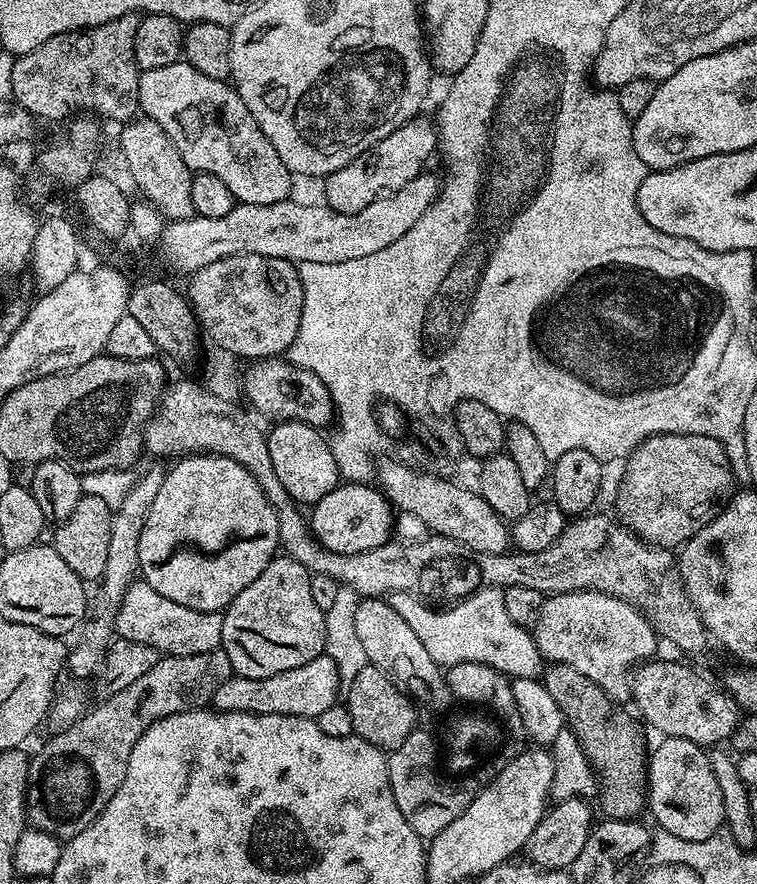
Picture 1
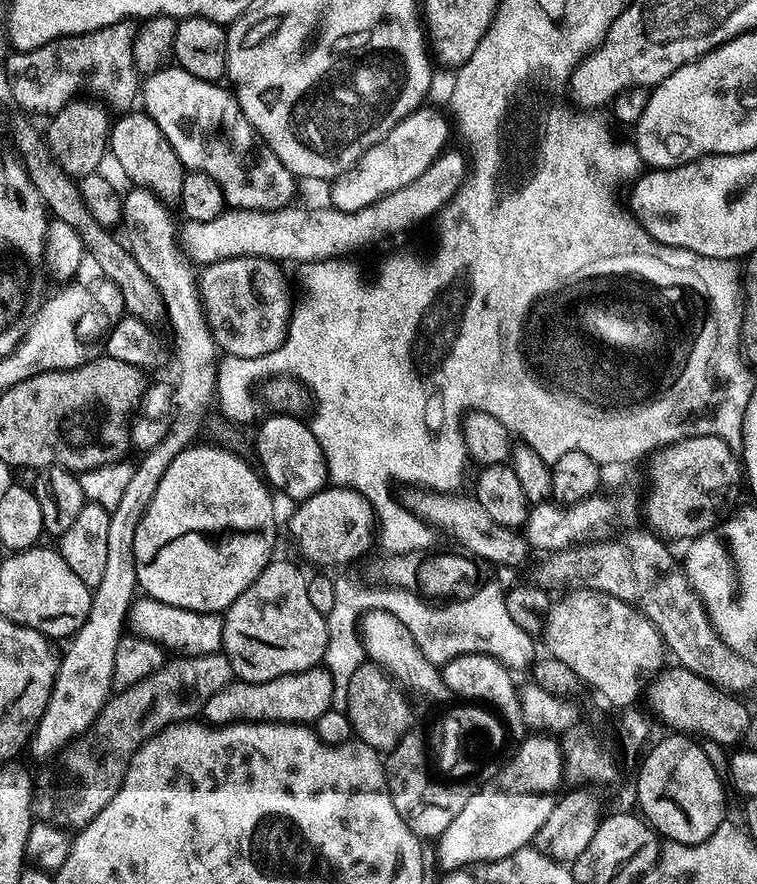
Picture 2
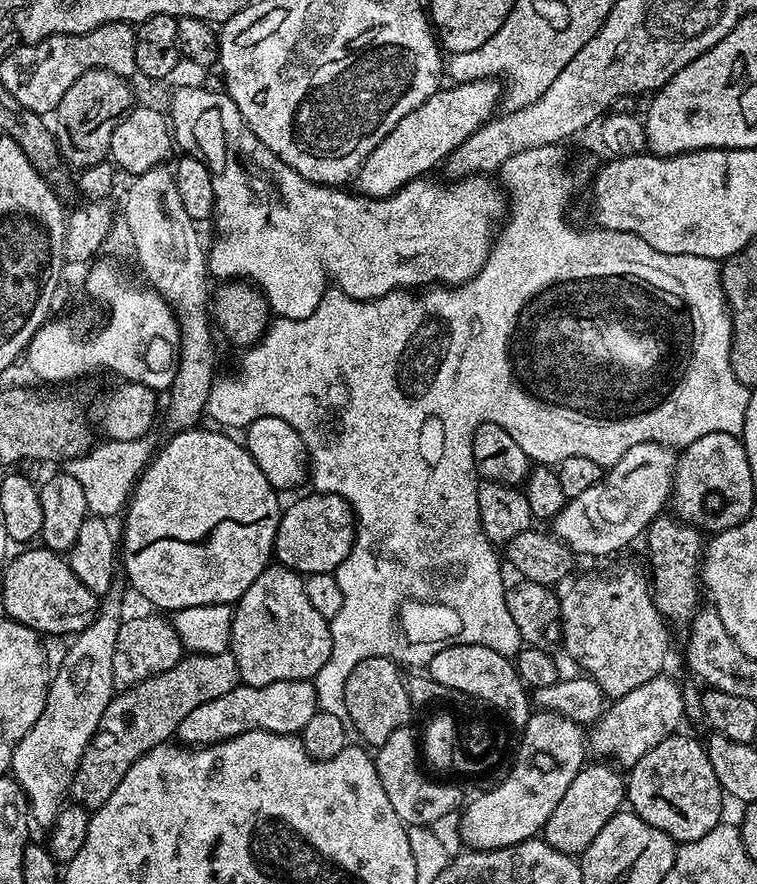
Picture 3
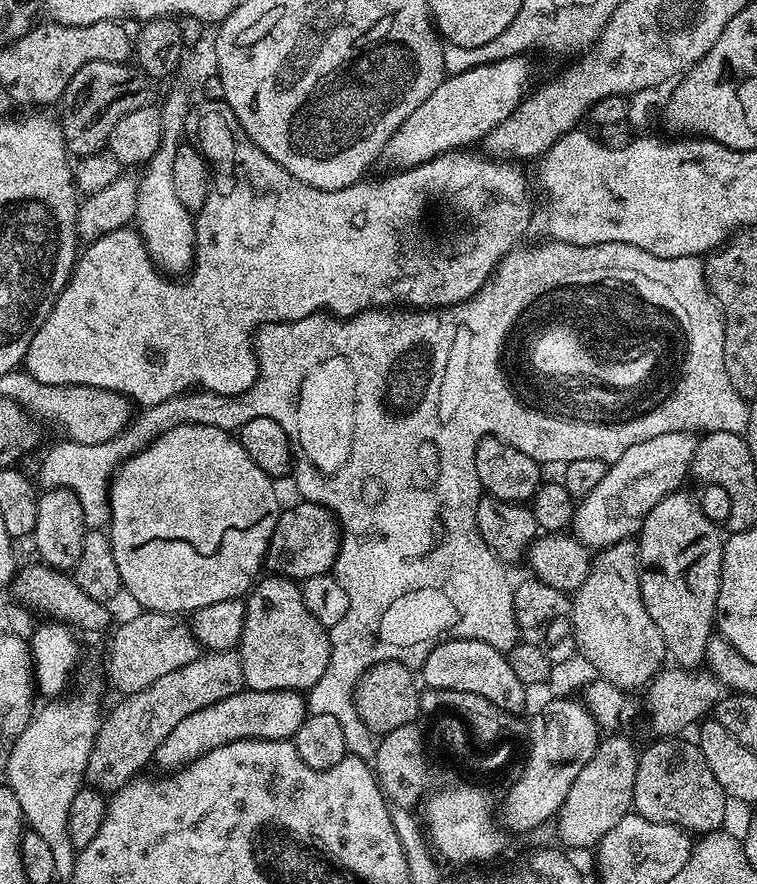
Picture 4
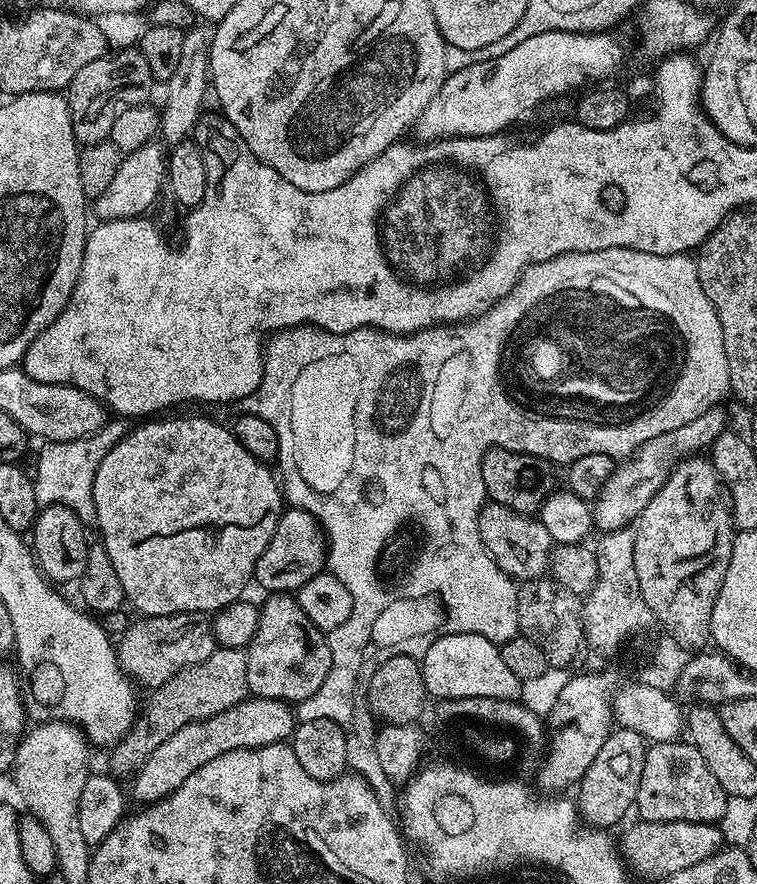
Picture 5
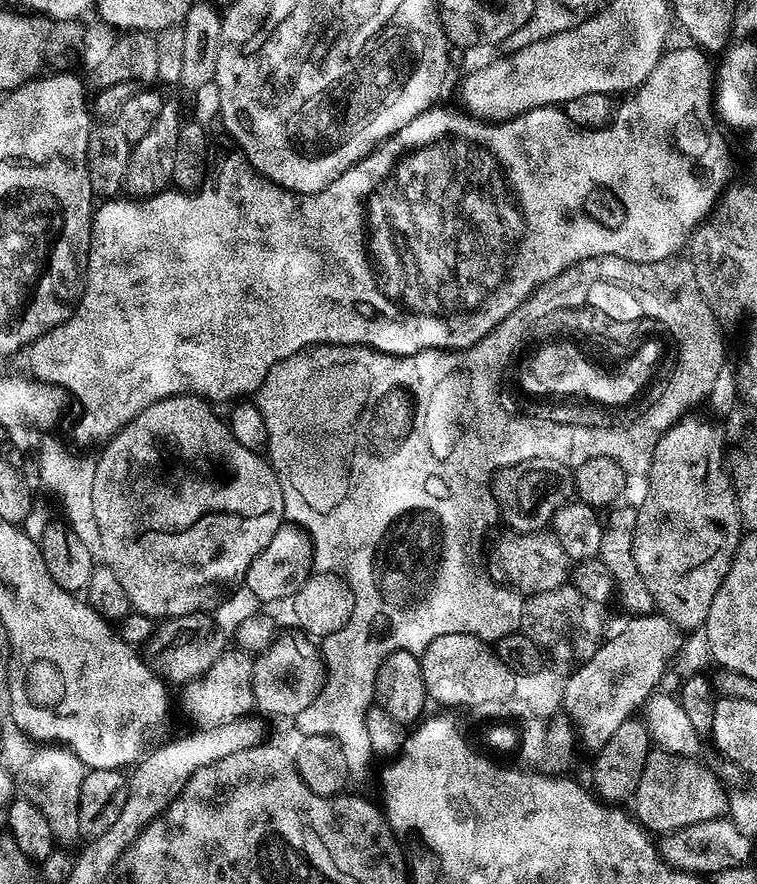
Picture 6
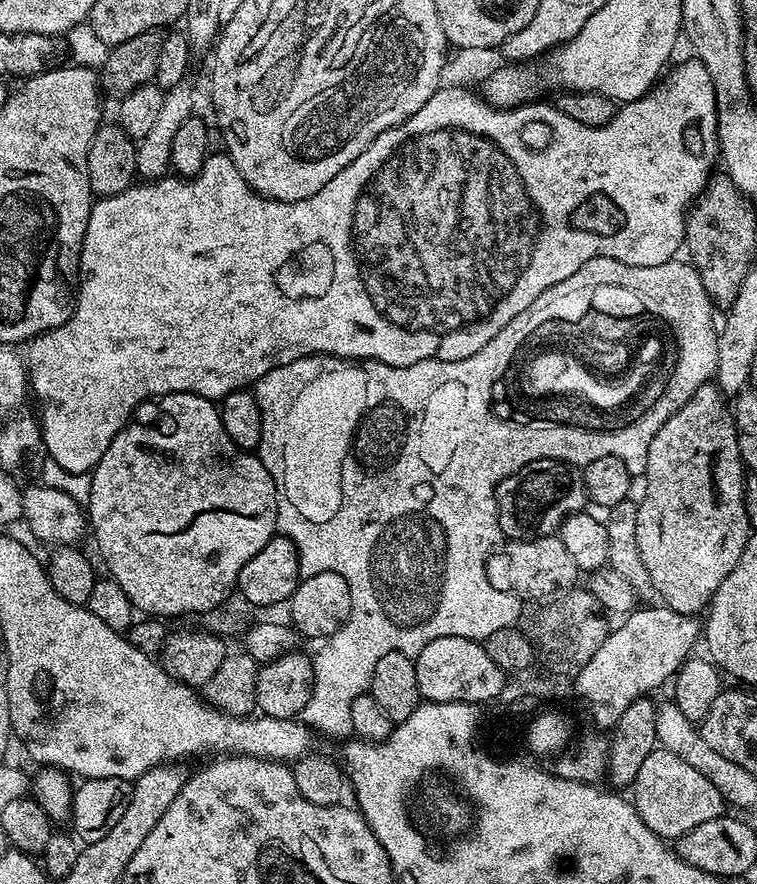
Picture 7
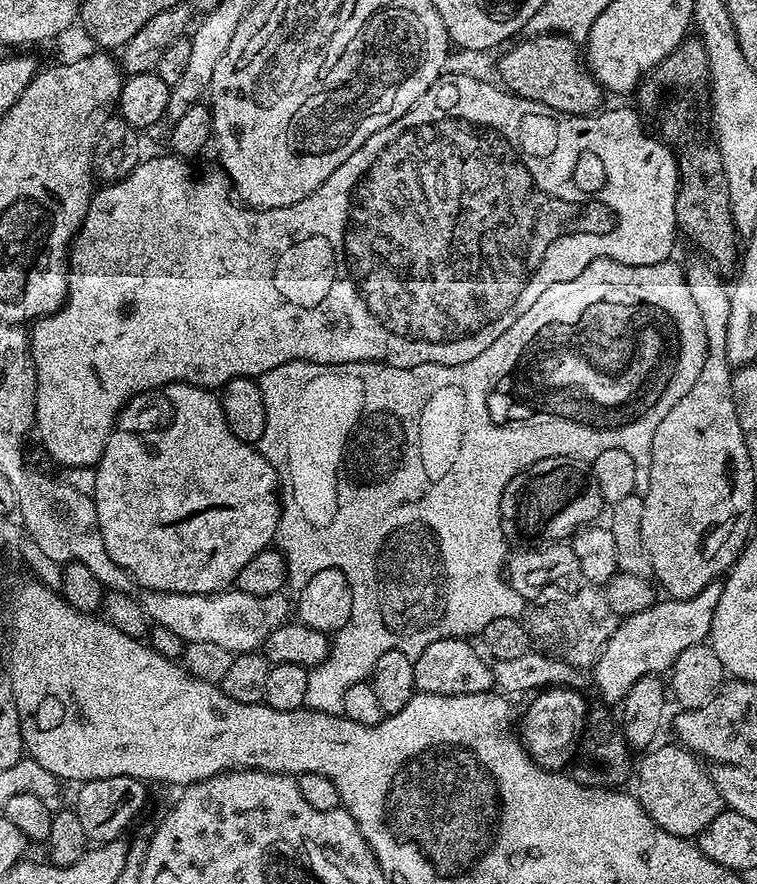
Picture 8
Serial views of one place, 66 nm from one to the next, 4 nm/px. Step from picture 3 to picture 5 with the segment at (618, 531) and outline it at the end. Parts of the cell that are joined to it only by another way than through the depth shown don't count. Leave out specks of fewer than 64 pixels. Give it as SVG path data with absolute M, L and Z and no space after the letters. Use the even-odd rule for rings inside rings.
M694 418L694 422L690 422L686 426L678 426L678 430L658 434L658 438L647 440L640 445L631 456L621 463L624 464L621 468L619 465L613 471L606 486L596 497L594 501L595 527L601 533L629 527L640 515L646 502L650 502L650 498L654 498L654 494L666 482L666 478L672 472L672 467L676 465L677 460L707 449L723 433L720 424L704 424L704 420Z

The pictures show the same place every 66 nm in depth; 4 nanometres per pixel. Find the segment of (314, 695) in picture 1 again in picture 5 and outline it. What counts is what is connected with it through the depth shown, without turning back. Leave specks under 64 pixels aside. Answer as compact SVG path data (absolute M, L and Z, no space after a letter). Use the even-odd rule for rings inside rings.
M253 695L230 706L230 710L222 710L222 714L190 722L182 726L182 730L174 730L174 734L170 734L170 738L166 738L166 742L162 742L162 746L158 746L158 750L154 750L154 754L150 754L150 758L146 758L144 765L135 772L131 781L131 799L133 796L140 806L156 804L174 794L174 790L178 790L178 786L182 786L182 782L186 782L186 778L194 774L194 770L206 766L206 762L218 758L218 754L230 754L230 750L261 748L287 741L297 723L293 705L284 700Z

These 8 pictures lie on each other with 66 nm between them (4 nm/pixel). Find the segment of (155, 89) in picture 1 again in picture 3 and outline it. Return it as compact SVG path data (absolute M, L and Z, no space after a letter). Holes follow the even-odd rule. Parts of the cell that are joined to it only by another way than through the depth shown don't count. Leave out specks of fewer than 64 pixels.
M180 88L172 96L170 111L173 133L192 132L194 139L208 140L206 160L212 171L216 195L216 241L207 249L207 271L213 277L216 275L217 281L235 281L237 278L252 281L277 317L301 320L314 314L329 287L328 276L332 276L336 283L333 285L350 299L376 300L396 289L459 286L482 270L486 258L492 253L498 225L510 208L505 189L491 175L465 176L463 180L455 181L454 186L448 183L441 188L433 178L417 178L403 184L393 196L381 196L375 202L359 194L347 196L339 187L313 184L279 160L250 130L227 91L219 91Z

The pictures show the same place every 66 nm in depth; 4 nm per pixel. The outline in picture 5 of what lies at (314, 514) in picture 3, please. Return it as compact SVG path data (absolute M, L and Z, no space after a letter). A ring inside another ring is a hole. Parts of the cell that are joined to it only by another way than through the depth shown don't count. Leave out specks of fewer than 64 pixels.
M289 507L281 511L278 526L274 526L274 534L258 558L254 580L265 588L265 593L292 594L310 582L310 578L325 571L327 559L328 546L319 520L306 510Z

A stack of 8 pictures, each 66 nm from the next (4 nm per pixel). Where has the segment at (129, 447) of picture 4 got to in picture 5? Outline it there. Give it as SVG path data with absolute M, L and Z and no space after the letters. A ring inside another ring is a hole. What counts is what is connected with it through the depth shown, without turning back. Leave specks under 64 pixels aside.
M112 418L104 427L98 429L92 436L78 438L76 441L47 441L36 460L36 472L34 471L34 494L37 505L64 504L86 526L96 523L96 507L92 491L94 490L94 476L98 474L98 466L106 454L110 454L112 447L123 436L128 435L130 428L123 419Z

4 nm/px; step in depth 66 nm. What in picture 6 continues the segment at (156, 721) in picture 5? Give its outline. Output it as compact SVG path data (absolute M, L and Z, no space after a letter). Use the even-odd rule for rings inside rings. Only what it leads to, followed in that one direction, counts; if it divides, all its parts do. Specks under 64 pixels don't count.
M225 650L198 678L189 680L179 689L180 708L193 720L196 726L222 724L225 720L236 720L239 716L249 715L256 708L254 682L252 681L253 657L239 650Z

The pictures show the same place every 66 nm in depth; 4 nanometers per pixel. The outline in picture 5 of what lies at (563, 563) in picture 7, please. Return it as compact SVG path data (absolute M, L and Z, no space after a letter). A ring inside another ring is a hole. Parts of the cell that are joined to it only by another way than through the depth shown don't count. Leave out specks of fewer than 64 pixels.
M488 502L478 514L478 531L492 561L513 581L539 580L549 571L554 545L546 526L535 515Z

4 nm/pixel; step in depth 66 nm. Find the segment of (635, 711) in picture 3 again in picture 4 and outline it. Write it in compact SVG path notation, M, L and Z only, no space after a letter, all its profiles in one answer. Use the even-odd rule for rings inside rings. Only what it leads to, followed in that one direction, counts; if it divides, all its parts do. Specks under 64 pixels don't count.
M679 666L670 668L657 672L651 684L646 688L648 708L652 711L652 717L649 718L648 724L652 727L653 737L656 738L675 737L677 734L683 733L680 732L683 728L703 721L726 695L723 682L713 672L689 670Z

